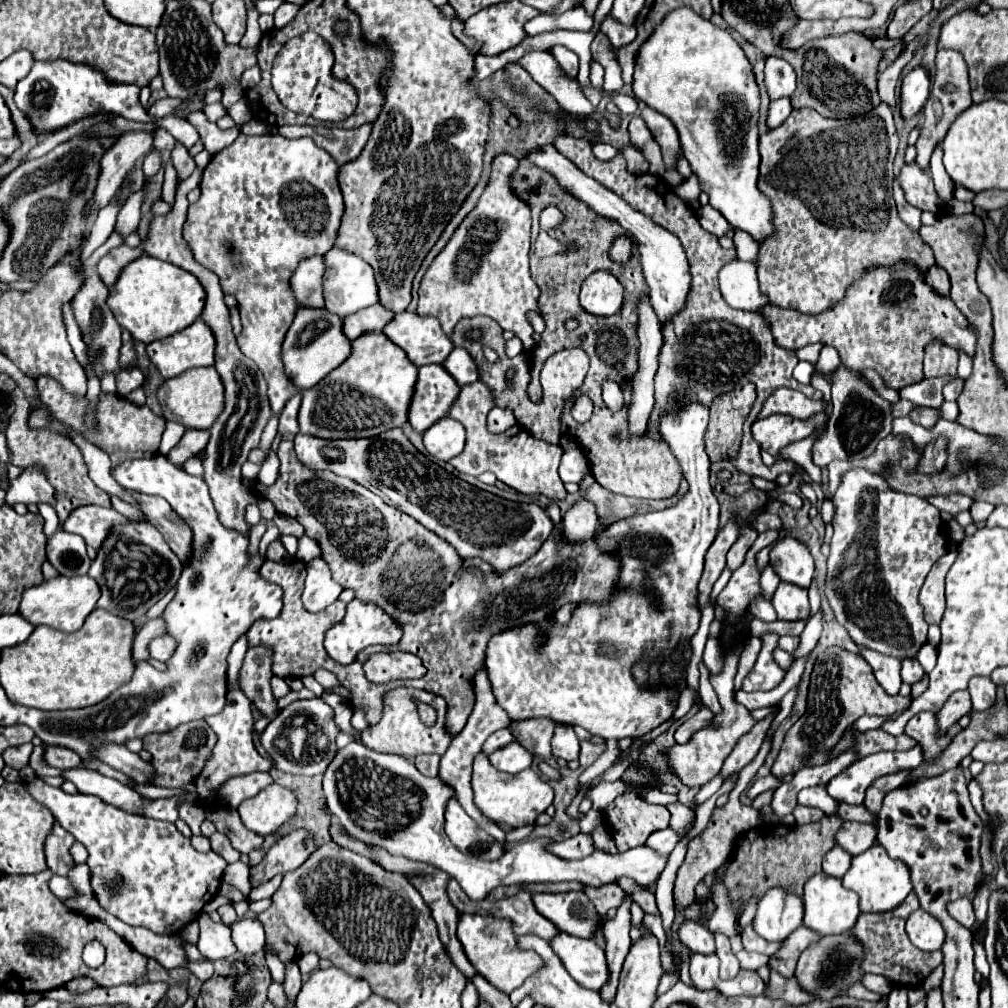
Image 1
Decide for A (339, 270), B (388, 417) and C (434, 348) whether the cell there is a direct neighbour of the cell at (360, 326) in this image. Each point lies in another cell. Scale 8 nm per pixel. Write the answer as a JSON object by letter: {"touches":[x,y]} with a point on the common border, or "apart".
{"A":{"touches":[360,310]},"B":{"touches":[366,333]},"C":{"touches":[387,323]}}

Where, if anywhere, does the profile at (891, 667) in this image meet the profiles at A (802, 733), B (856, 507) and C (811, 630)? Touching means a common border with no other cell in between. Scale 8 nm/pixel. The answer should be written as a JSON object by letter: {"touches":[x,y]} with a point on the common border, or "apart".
{"A":{"touches":[875,677]},"B":{"touches":[880,652]},"C":"apart"}

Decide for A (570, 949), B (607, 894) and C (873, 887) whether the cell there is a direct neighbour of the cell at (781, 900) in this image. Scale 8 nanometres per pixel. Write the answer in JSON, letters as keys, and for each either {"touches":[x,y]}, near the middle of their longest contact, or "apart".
{"A":"apart","B":"apart","C":"apart"}

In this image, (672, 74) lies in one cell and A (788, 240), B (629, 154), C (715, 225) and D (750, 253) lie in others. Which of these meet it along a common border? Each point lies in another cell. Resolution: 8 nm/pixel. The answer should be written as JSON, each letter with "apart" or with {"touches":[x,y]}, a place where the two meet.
{"A":{"touches":[763,193]},"B":"apart","C":{"touches":[720,213]},"D":{"touches":[745,231]}}

